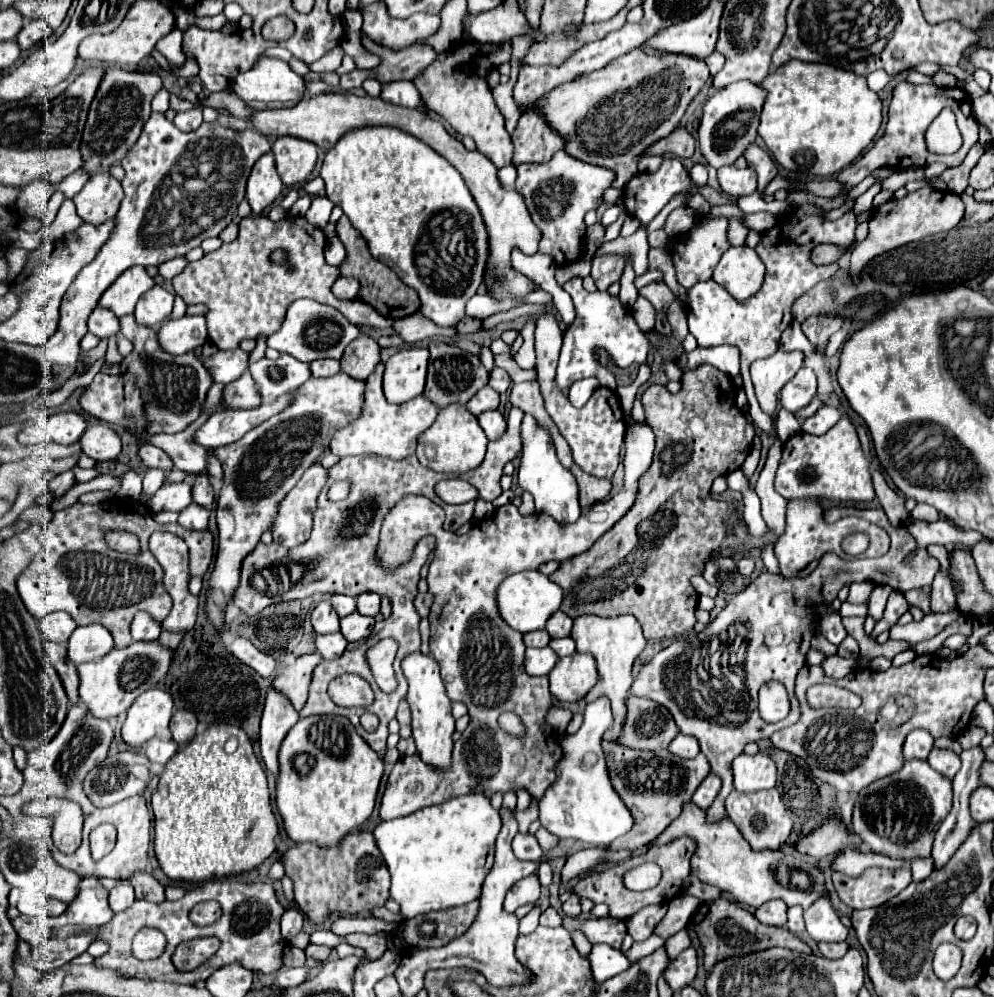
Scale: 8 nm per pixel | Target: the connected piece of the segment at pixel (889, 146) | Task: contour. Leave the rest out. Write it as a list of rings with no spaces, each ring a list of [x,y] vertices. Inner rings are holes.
[[[900,82],[894,88],[892,94],[892,102],[890,102],[890,110],[888,110],[888,124],[884,130],[884,136],[878,138],[874,142],[874,146],[870,148],[870,152],[866,152],[858,162],[852,162],[850,166],[846,166],[840,174],[838,180],[846,182],[846,190],[850,190],[852,186],[856,186],[860,180],[864,180],[874,168],[892,168],[892,170],[908,170],[908,168],[924,168],[930,166],[932,162],[944,162],[948,166],[958,166],[962,162],[962,158],[966,156],[966,152],[978,142],[978,122],[972,116],[972,106],[970,106],[970,96],[954,86],[954,88],[940,88],[936,84],[910,84],[910,82]],[[942,108],[952,108],[952,112],[958,118],[958,128],[962,134],[962,146],[956,154],[934,154],[926,148],[926,128],[928,124],[940,114]]]

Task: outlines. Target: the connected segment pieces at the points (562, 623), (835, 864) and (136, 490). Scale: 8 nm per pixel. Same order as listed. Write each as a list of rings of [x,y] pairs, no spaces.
[[[556,612],[554,616],[550,616],[550,620],[546,622],[546,630],[552,638],[562,638],[562,636],[570,636],[572,632],[572,618],[568,618],[564,612]]]
[[[842,850],[842,854],[838,854],[838,858],[832,860],[832,864],[828,866],[832,872],[842,872],[842,874],[850,874],[850,876],[858,876],[862,874],[862,870],[868,870],[872,866],[880,866],[880,868],[900,868],[906,862],[902,860],[890,860],[888,856],[882,854],[874,854],[874,852],[858,852],[858,850]]]
[[[128,470],[122,477],[122,483],[117,496],[120,498],[132,498],[138,500],[142,491],[142,476]]]

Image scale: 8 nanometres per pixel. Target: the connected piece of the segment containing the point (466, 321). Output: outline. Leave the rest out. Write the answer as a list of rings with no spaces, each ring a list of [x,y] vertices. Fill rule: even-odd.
[[[462,318],[462,322],[458,322],[456,326],[456,332],[458,334],[472,334],[472,332],[478,332],[480,330],[480,320],[476,318]]]

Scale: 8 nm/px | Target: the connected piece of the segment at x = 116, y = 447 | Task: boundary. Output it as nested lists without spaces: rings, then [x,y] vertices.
[[[90,426],[80,438],[82,452],[96,462],[114,460],[120,454],[120,438],[118,434],[108,426]]]

